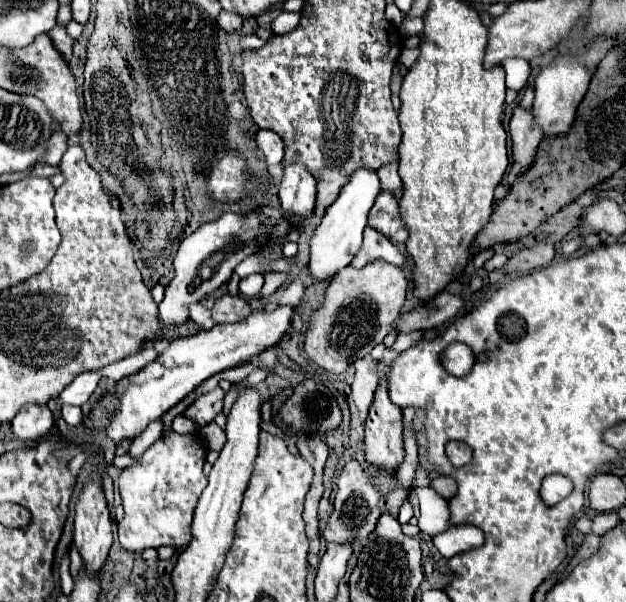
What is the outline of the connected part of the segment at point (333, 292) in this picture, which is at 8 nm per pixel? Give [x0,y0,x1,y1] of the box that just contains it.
[305,259,407,373]

